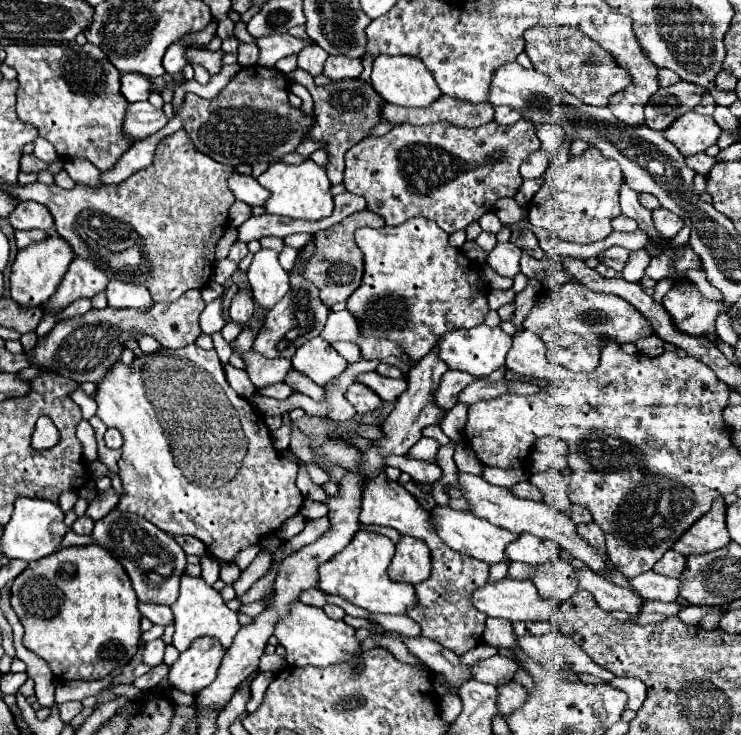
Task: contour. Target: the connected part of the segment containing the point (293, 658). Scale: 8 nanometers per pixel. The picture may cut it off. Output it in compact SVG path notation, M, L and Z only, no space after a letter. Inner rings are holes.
M295 601L295 605L289 607L289 613L285 617L277 617L275 637L287 649L285 659L289 661L289 665L327 667L359 657L359 641L355 639L353 627L349 627L345 621L333 621L323 613L323 609L309 607L301 601Z

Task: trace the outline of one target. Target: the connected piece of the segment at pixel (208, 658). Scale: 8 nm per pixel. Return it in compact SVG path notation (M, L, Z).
M209 637L193 641L191 647L183 651L171 665L169 685L183 693L197 695L201 689L215 681L223 655L223 647Z

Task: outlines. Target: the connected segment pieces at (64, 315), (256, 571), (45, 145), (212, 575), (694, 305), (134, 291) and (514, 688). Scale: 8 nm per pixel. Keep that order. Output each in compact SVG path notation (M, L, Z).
M80 298L59 313L59 317L57 317L57 323L61 321L61 319L68 319L77 315L83 315L91 308L91 299Z
M259 552L249 567L241 572L239 579L233 584L236 598L241 597L250 587L269 569L272 556L266 552Z
M37 137L37 139L33 141L33 145L35 145L35 151L33 151L33 153L35 153L41 161L47 161L47 163L57 161L57 151L55 151L55 147L53 147L49 141Z
M205 553L201 557L201 569L203 569L201 577L205 579L207 585L213 585L219 579L219 561L213 559L209 553Z
M681 281L681 285L671 287L663 297L663 307L675 325L689 335L715 333L715 321L725 309L723 301L703 297L693 281Z
M111 279L107 285L107 301L115 309L149 309L147 305L153 303L145 285L123 283L117 279Z
M509 683L505 687L499 687L499 697L497 697L497 709L499 715L509 715L517 705L523 705L525 701L525 689L519 683Z

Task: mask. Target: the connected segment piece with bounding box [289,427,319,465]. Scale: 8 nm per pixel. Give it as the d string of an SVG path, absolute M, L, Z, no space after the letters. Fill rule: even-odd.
M293 427L293 439L291 439L289 449L291 449L303 463L315 463L315 465L319 465L319 461L315 459L313 449L309 447L309 439L307 439L297 427Z

